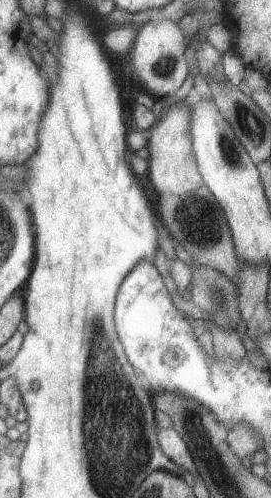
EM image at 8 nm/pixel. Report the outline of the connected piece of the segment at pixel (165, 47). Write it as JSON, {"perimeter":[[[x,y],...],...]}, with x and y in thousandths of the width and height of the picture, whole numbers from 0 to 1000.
{"perimeter":[[[554,40],[528,48],[506,74],[491,98],[491,135],[506,143],[520,175],[565,199],[620,199],[638,195],[661,175],[683,167],[697,151],[697,129],[683,104],[690,100],[683,70],[668,62],[657,46],[613,40]]]}

